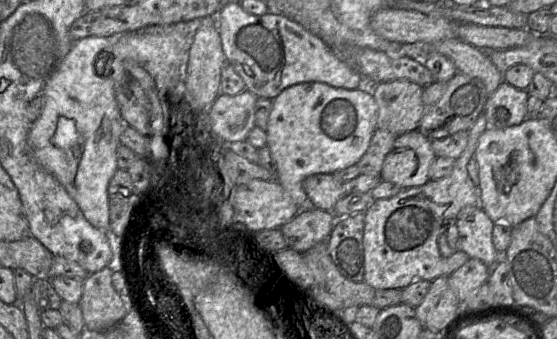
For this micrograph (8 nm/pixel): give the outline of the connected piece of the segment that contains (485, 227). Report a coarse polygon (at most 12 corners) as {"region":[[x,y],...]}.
{"region":[[463,208],[439,236],[440,254],[463,251],[491,269],[494,224]]}

